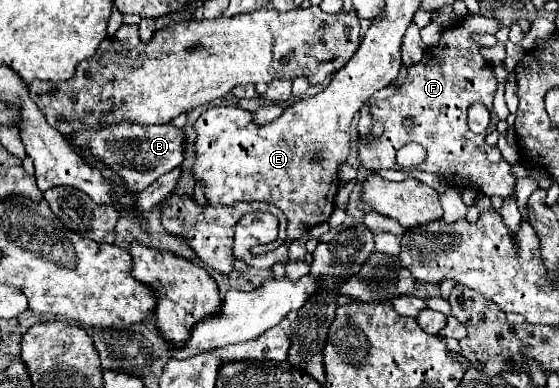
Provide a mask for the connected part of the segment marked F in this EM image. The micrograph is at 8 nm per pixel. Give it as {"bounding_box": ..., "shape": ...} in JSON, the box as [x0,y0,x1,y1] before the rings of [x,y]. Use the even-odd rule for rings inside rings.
{"bounding_box":[358,16,514,196],"shape":[[[464,16],[458,24],[446,28],[442,32],[442,44],[428,50],[426,58],[412,68],[408,68],[408,78],[400,86],[400,94],[392,98],[370,104],[372,120],[380,120],[384,124],[382,136],[374,138],[372,132],[368,136],[358,138],[358,160],[364,168],[378,172],[382,168],[400,170],[396,164],[396,152],[408,144],[416,142],[426,148],[428,156],[418,166],[418,170],[432,172],[442,182],[450,182],[454,188],[472,188],[486,196],[510,196],[514,192],[514,178],[510,172],[510,164],[500,154],[498,146],[486,144],[486,134],[474,134],[468,128],[468,108],[474,102],[482,102],[490,112],[488,132],[496,130],[498,116],[492,108],[492,100],[498,88],[494,78],[492,64],[486,62],[480,54],[480,46],[474,42],[474,34],[496,34],[500,30],[500,22],[486,16]],[[404,120],[412,120],[410,126],[404,126]]]}

